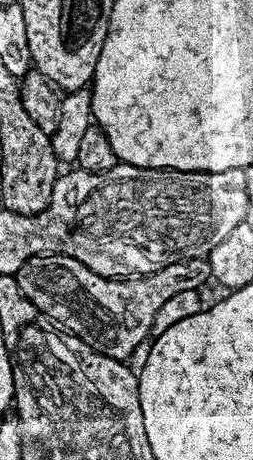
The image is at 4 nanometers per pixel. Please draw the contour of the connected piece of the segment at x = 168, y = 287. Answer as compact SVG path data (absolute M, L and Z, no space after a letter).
M48 255L35 258L22 270L21 285L31 292L30 304L43 312L44 318L80 337L88 350L126 362L138 351L139 344L152 336L155 316L165 299L173 299L177 291L199 289L208 283L208 266L199 264L180 263L138 279L116 279L103 277L72 257Z

